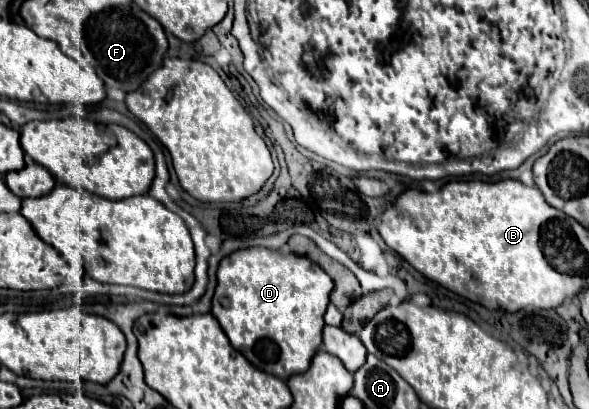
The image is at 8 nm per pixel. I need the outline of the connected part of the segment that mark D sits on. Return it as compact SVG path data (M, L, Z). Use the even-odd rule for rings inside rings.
M244 248L220 262L212 314L230 344L256 368L288 380L308 370L312 356L322 344L324 312L332 288L332 278L306 256L280 254L268 248ZM220 298L228 298L230 306L224 308Z

